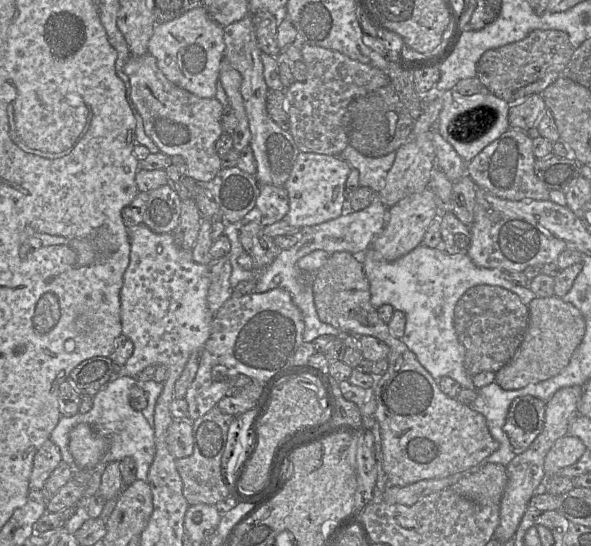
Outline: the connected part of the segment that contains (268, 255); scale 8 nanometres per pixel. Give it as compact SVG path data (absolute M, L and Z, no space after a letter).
M254 221L239 224L239 240L244 251L251 256L254 270L265 269L280 251L275 245L274 238L264 233L263 227Z

